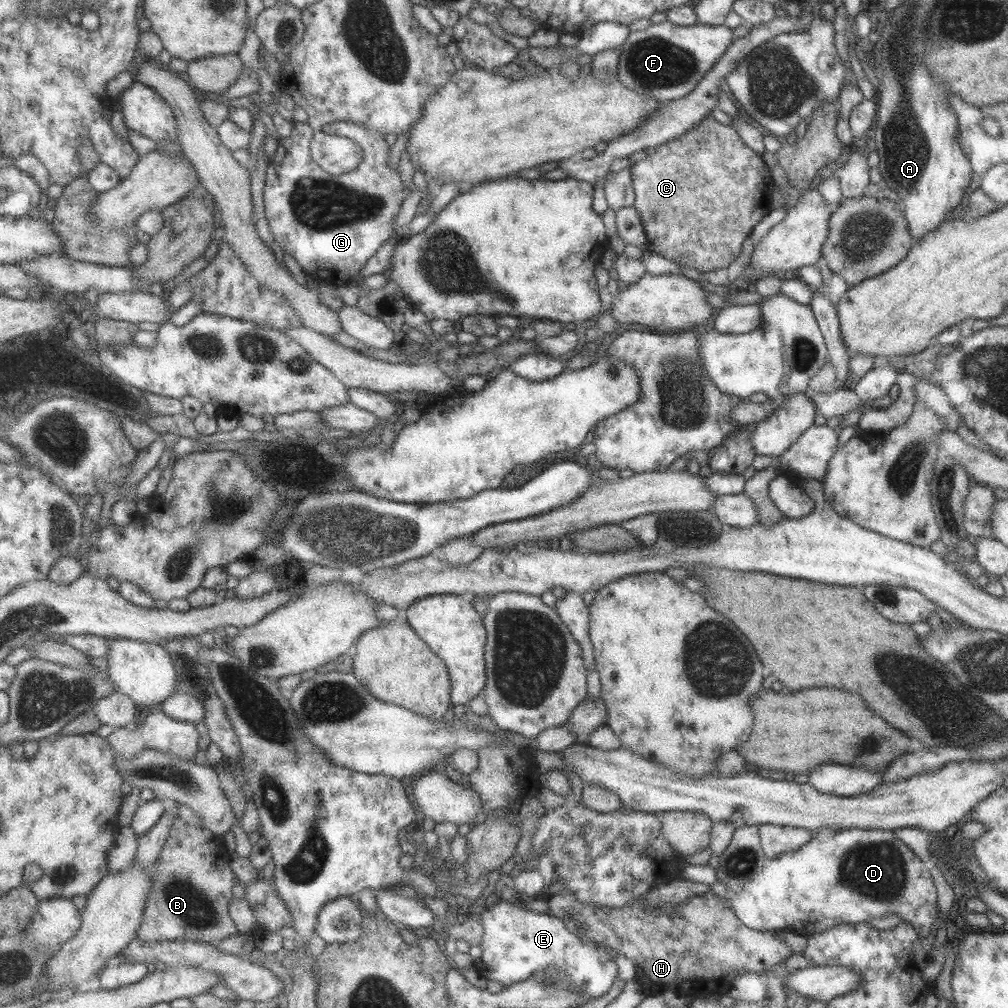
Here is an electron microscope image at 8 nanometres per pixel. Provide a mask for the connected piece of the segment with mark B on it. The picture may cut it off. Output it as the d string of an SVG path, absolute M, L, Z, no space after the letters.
M181 817L175 818L171 835L165 843L155 869L155 887L147 901L146 914L139 929L138 940L166 942L191 940L216 943L239 934L237 924L229 914L233 888L239 884L231 868L227 846L221 836L207 827L189 825Z

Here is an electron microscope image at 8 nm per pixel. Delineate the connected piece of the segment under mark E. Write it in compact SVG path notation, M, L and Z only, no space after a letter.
M518 899L488 904L479 917L484 929L480 945L482 955L473 966L481 979L494 980L504 988L529 979L547 966L557 966L569 976L571 984L575 984L579 992L587 992L587 998L591 1000L607 994L613 980L618 978L613 952L579 938L567 930L566 921L562 918L549 913L537 914Z

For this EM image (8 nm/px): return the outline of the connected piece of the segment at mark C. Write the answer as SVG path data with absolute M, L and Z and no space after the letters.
M708 114L680 137L657 145L653 154L635 162L631 166L631 178L634 191L632 208L643 220L649 251L677 266L703 272L726 268L737 259L743 241L750 237L755 224L770 212L770 195L775 186L770 169L760 154L747 148L733 127L718 123Z

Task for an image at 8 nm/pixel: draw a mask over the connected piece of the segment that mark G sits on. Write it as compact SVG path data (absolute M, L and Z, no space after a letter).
M337 121L325 125L324 131L333 136L354 139L365 150L363 163L341 176L329 174L312 157L314 128L308 122L296 122L291 136L278 139L276 154L268 163L264 207L278 250L284 250L294 257L305 272L315 272L320 276L330 273L334 278L349 283L360 278L359 272L363 270L363 266L395 234L395 222L401 212L400 205L408 196L408 186L403 181L400 167L395 168L389 164L391 145L379 130L355 122Z

